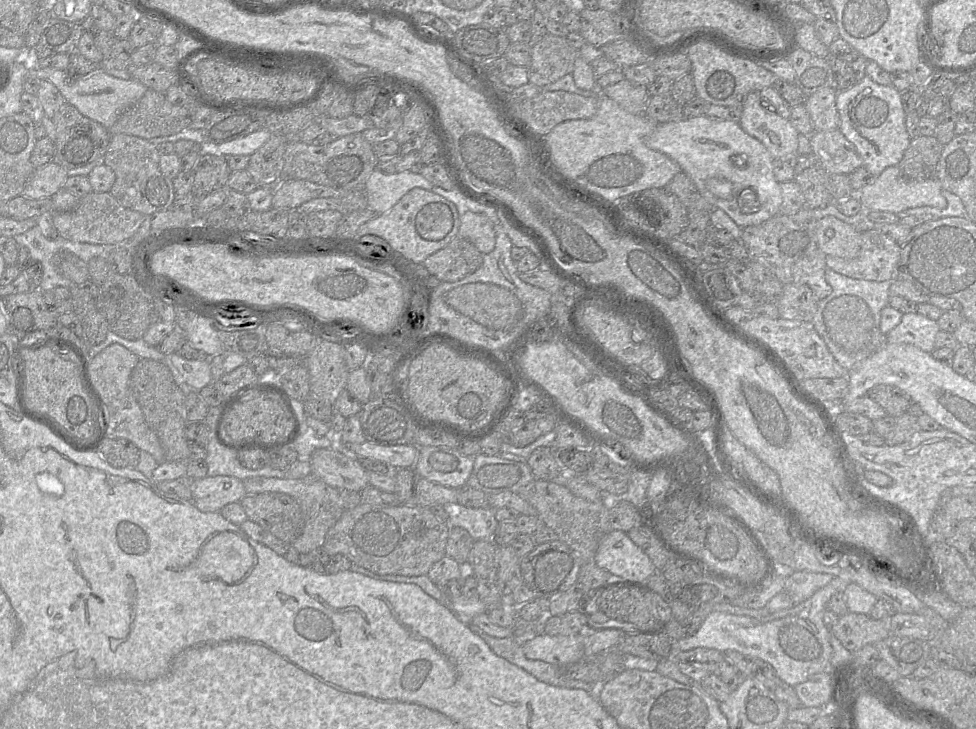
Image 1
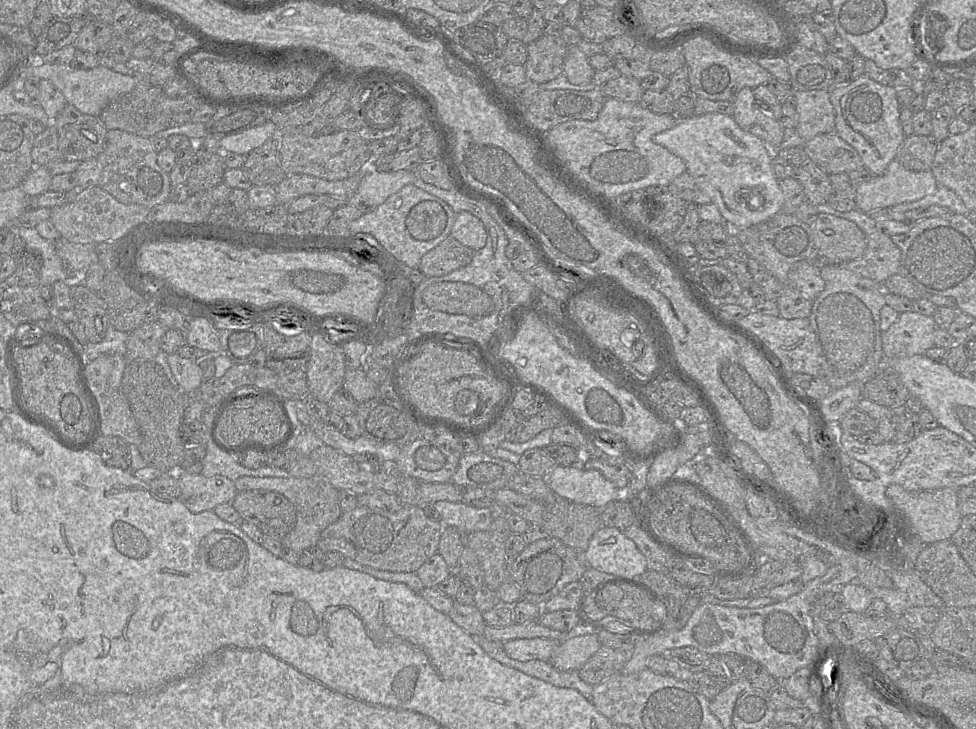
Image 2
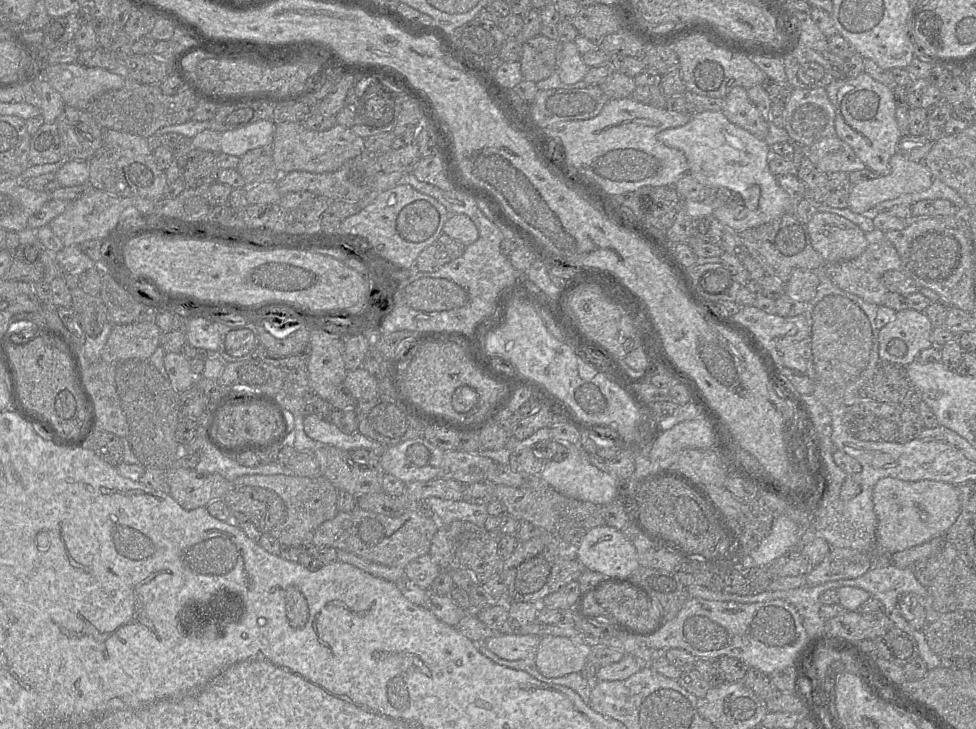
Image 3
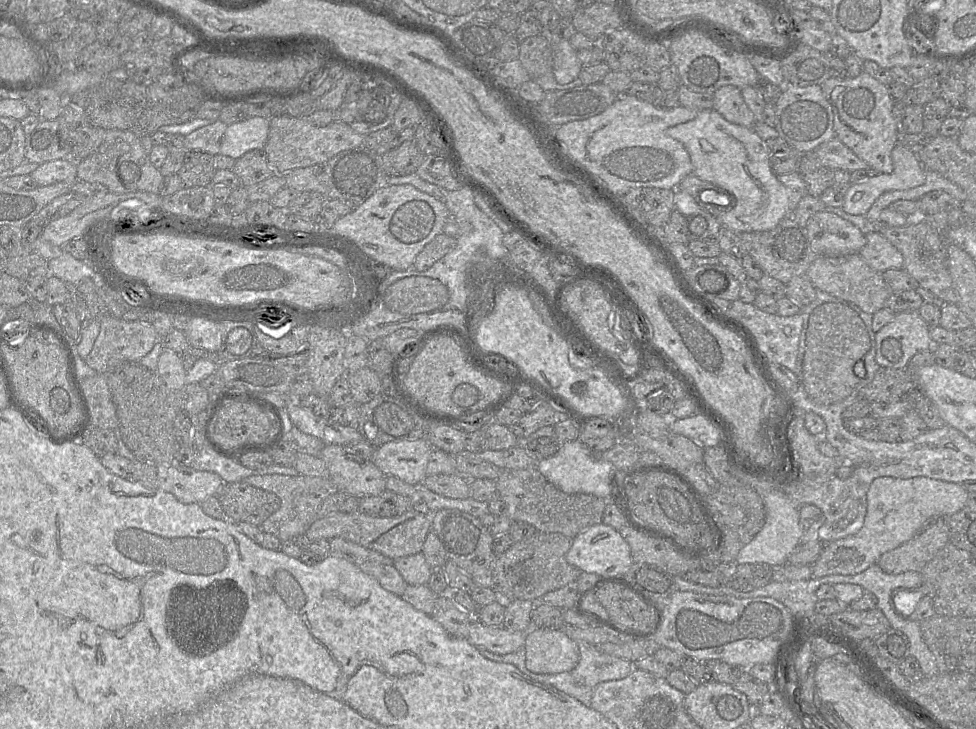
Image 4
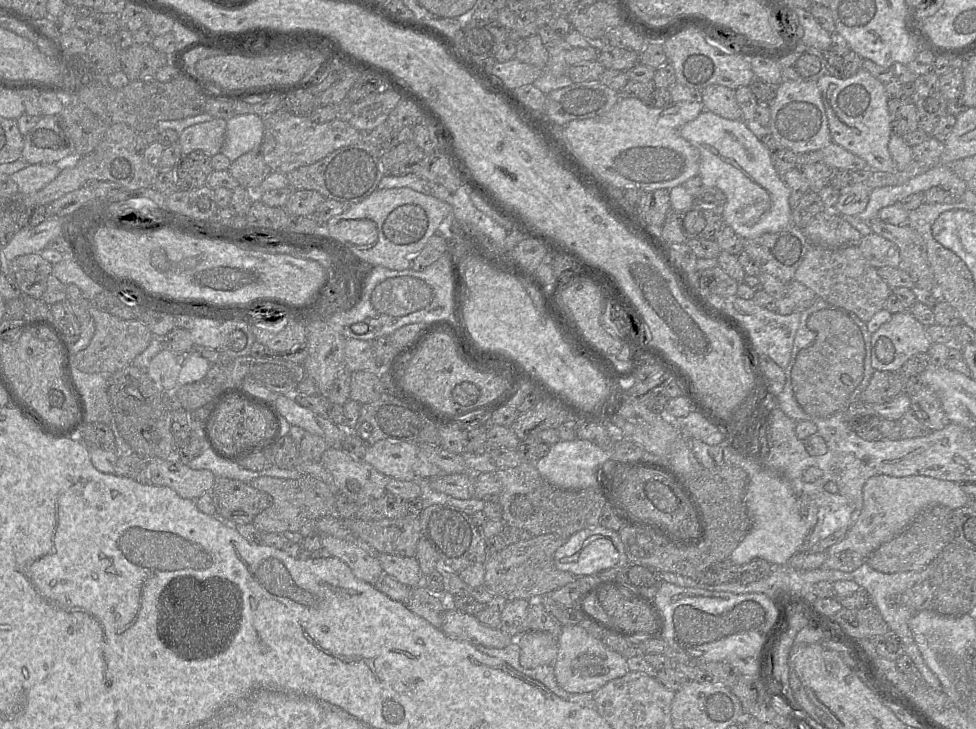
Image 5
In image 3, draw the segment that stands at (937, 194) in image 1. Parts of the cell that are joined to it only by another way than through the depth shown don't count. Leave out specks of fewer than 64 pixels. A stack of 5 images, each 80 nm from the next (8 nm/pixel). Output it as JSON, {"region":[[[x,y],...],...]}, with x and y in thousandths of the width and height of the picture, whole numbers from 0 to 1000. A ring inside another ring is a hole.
{"region":[[[918,210],[912,218],[912,237],[873,254],[869,285],[877,294],[893,294],[903,277],[951,259],[956,250],[952,230]]]}

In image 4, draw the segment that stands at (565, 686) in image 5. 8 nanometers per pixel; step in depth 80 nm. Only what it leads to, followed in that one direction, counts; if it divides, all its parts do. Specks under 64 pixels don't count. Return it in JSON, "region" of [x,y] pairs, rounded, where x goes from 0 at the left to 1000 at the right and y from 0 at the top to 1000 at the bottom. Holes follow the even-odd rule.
{"region":[[[601,881],[591,883],[593,907],[585,926],[595,940],[609,944],[619,934],[638,931],[651,918],[650,909],[617,896],[610,885]]]}

